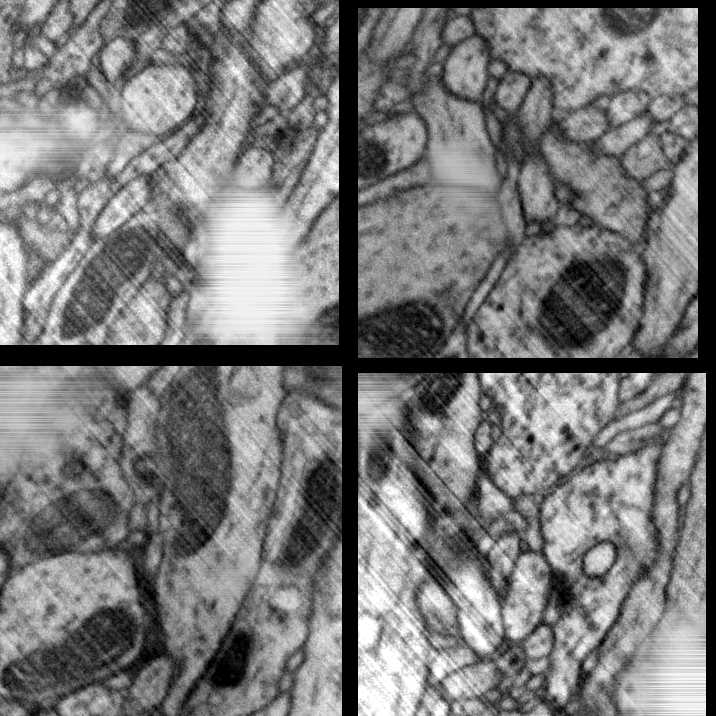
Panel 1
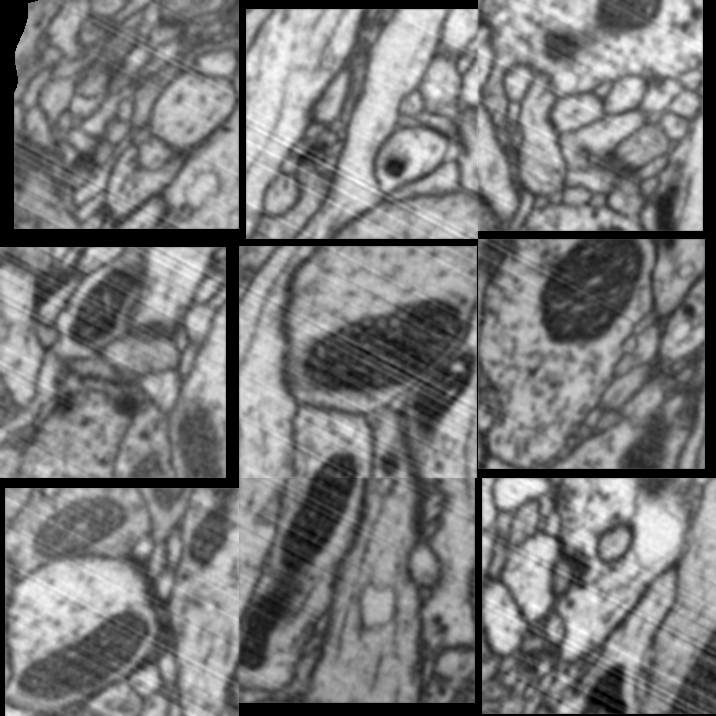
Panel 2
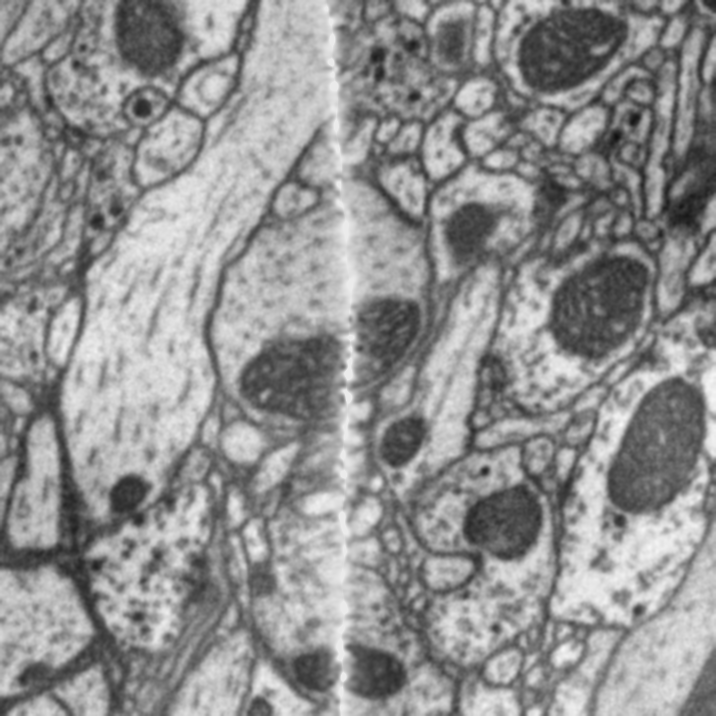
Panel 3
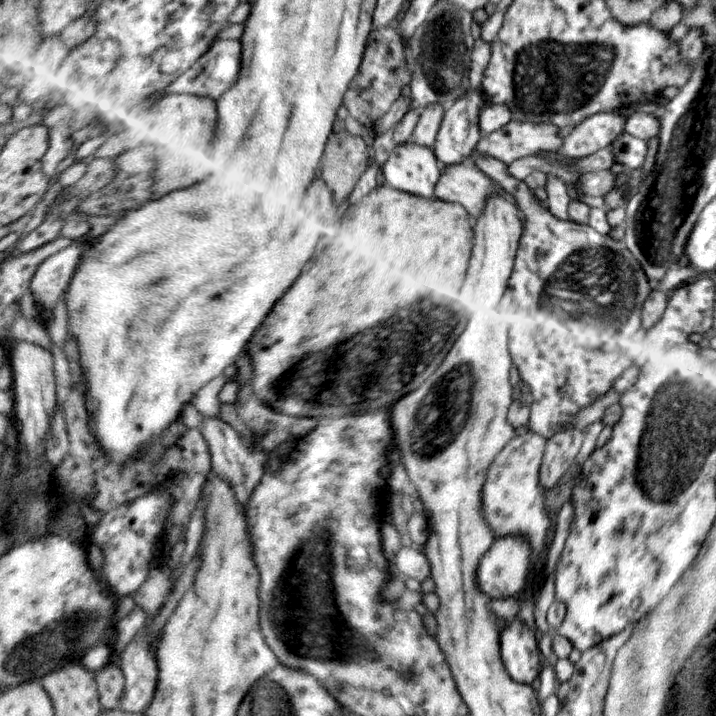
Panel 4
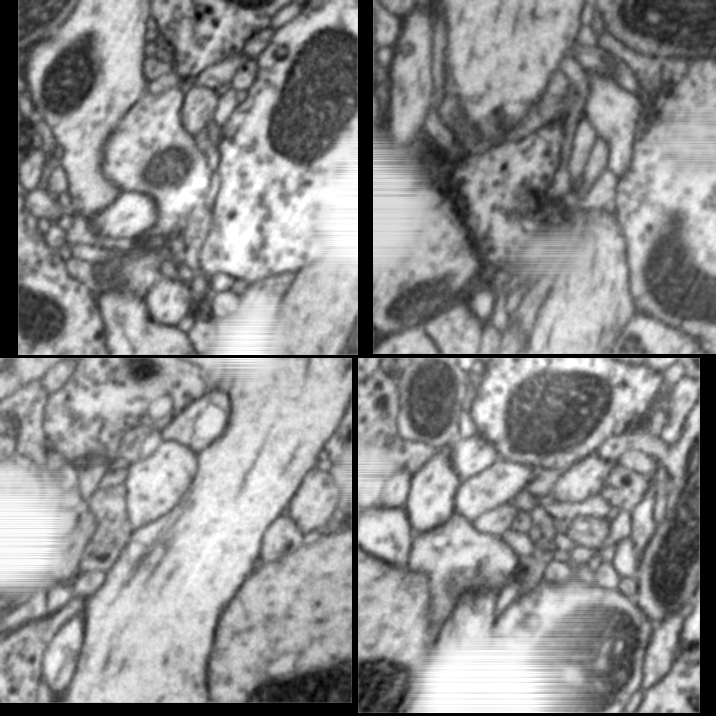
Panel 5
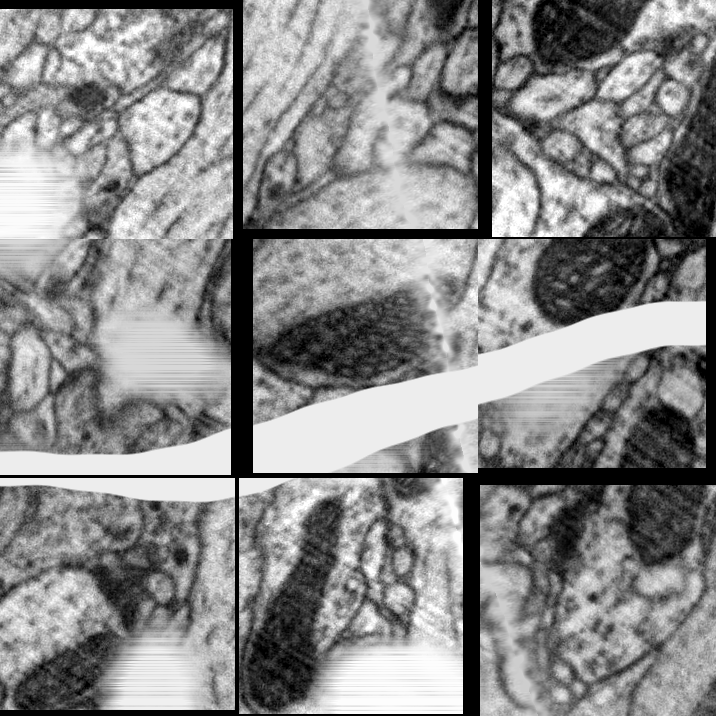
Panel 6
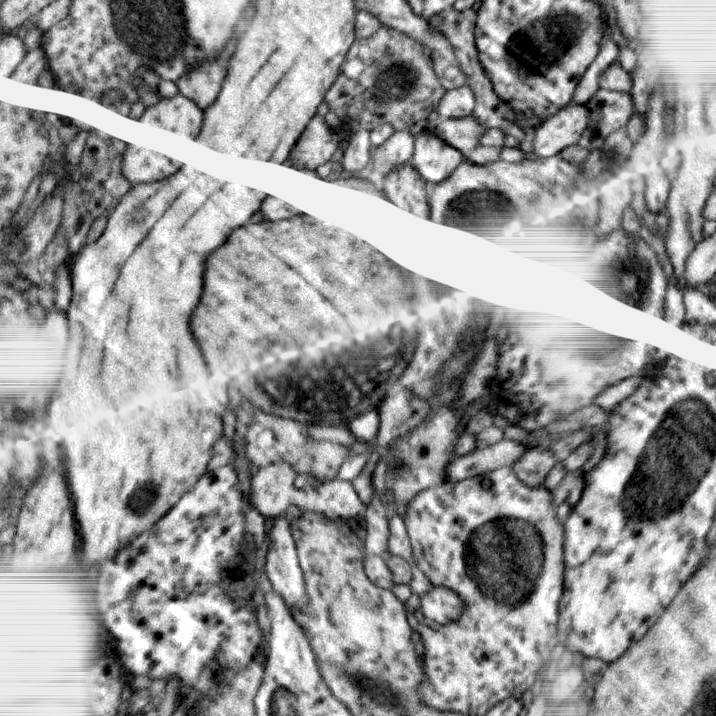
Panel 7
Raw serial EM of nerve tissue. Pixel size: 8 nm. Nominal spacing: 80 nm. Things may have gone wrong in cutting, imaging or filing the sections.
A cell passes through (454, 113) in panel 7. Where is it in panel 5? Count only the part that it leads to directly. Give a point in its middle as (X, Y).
(472, 455)

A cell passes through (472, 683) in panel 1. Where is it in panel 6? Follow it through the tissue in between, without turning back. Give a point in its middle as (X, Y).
(315, 535)

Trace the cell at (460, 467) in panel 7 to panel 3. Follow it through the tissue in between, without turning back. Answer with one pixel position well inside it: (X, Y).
(516, 428)

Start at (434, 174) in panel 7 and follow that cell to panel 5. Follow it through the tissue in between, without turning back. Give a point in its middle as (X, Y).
(433, 497)

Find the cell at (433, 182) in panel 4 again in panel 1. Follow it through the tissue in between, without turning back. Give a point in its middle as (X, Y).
(383, 150)

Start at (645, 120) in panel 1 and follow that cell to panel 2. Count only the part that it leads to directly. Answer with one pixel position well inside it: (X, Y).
(583, 150)

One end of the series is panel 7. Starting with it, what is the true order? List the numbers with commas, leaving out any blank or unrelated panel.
7, 3, 5, 4, 6, 2, 1

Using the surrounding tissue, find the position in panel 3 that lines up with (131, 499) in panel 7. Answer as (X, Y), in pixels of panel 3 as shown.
(118, 495)

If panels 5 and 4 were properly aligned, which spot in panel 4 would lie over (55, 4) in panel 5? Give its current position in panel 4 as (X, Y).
(426, 355)

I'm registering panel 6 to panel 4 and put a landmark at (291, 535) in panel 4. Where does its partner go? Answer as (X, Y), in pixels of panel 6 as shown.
(283, 584)

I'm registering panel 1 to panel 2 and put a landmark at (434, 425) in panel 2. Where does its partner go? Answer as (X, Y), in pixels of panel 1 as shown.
(423, 433)

